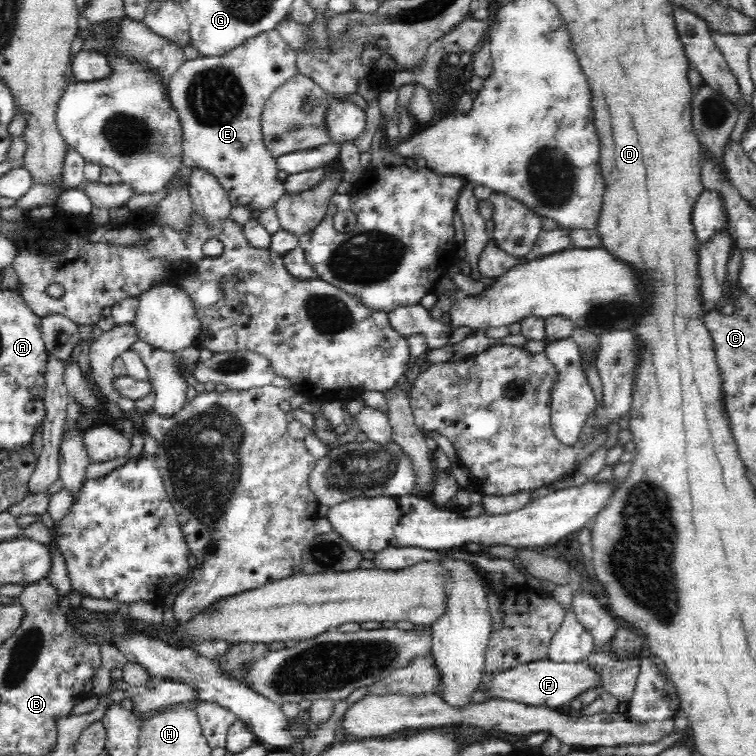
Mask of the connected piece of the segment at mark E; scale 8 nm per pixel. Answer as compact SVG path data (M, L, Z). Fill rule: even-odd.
M275 28L270 32L258 33L258 36L250 37L243 44L236 46L230 52L224 53L222 56L202 56L192 60L183 60L176 73L170 78L168 84L169 100L172 103L178 120L182 127L182 152L183 152L183 166L201 168L207 170L212 176L216 177L217 183L227 192L229 203L232 206L247 206L251 214L256 215L262 209L273 207L276 201L284 194L284 182L278 179L277 162L268 148L266 148L265 141L261 129L261 110L272 92L274 92L280 84L291 80L296 76L297 70L297 52L289 45L288 41L281 36Z

